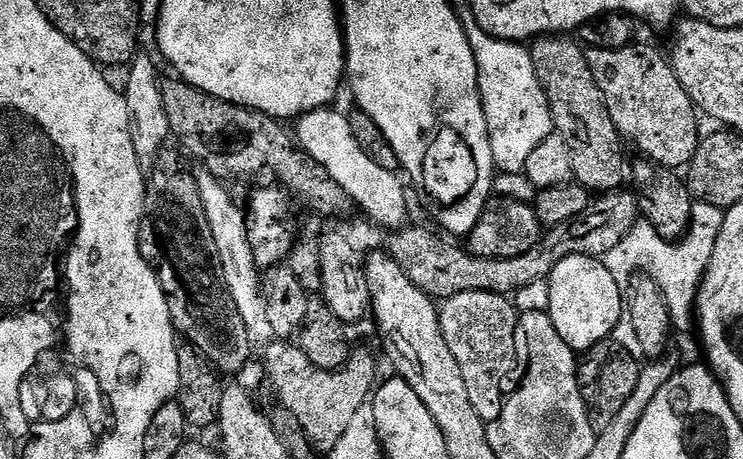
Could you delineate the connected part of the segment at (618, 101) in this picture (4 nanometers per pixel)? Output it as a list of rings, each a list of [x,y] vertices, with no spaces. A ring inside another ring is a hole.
[[[633,42],[626,48],[615,48],[614,50],[588,48],[588,65],[594,74],[594,82],[598,82],[606,98],[606,106],[610,110],[610,118],[614,126],[629,145],[630,143],[636,144],[640,154],[662,168],[687,169],[702,139],[702,132],[696,129],[698,109],[686,94],[682,82],[678,82],[676,71],[672,69],[669,57],[665,53],[663,56],[658,49],[651,48],[648,44],[640,43]]]

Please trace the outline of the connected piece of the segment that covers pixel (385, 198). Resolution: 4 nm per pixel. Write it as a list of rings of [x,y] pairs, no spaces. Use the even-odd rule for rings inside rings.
[[[321,110],[307,112],[295,121],[295,139],[299,147],[317,160],[324,169],[342,186],[353,205],[356,204],[376,224],[387,230],[399,230],[405,227],[408,216],[408,200],[404,197],[404,184],[396,172],[386,170],[374,156],[362,150],[354,138],[354,130],[350,130],[350,122],[342,111]]]

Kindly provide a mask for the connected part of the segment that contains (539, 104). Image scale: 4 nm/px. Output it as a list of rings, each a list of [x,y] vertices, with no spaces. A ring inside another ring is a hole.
[[[501,41],[497,43],[490,58],[481,59],[479,70],[479,94],[483,100],[487,130],[494,154],[494,165],[502,173],[521,175],[530,154],[548,136],[553,135],[555,124],[544,91],[534,70],[532,53],[521,43]],[[533,98],[528,112],[518,108],[518,99]]]

